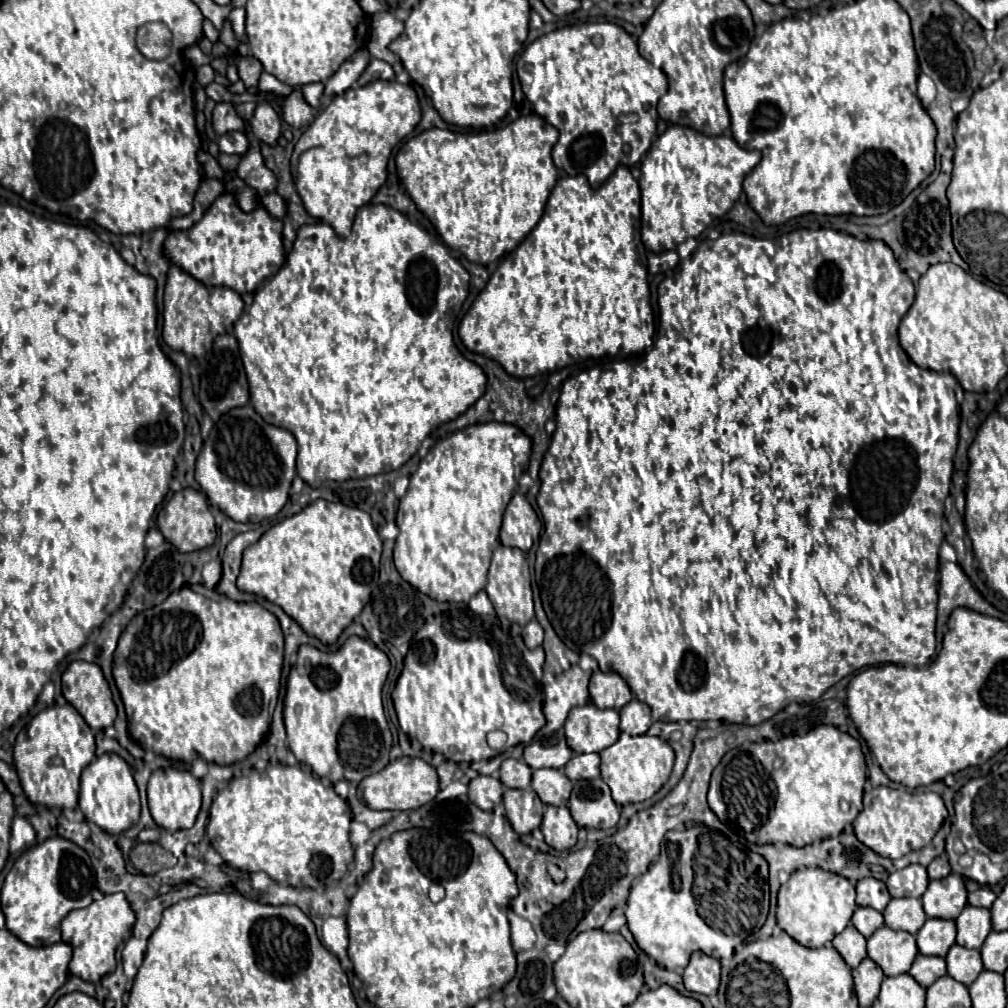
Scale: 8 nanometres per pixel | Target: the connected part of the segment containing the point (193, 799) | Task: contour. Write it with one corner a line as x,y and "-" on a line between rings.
173,766
155,770
149,778
147,796
149,796
149,810
157,826
165,830
181,830
191,828
195,824
195,818
201,808
201,786
199,780
189,770
179,770

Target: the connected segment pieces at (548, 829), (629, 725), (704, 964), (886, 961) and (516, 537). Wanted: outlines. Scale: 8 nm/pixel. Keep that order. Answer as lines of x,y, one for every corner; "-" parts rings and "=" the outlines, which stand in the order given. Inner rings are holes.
545,806
541,832
545,842
559,852
573,848
577,842
577,824
567,806
=
633,698
629,704
625,704
621,708
621,730
637,736
637,734
645,734
651,726
651,708
647,704
643,704
641,700
=
693,952
691,962
683,972
683,982
685,982
685,988
691,992
713,996
717,994
717,988
719,988
719,974
721,974
719,960
703,952
=
889,926
879,928
867,940
867,956
881,966
885,976
899,976
909,972
917,956
915,936
903,930
891,930
=
515,494
505,510
503,526
501,526
501,544
503,546
517,546
523,552
529,552
535,538
540,536
543,529
531,504
523,494

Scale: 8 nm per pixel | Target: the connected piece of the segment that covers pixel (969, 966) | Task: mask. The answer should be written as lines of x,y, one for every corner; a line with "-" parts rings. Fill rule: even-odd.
955,944
947,958
947,974
951,978
955,978
957,982
969,986
983,970
983,962
981,962
981,952
979,950
969,950
969,948
963,948
959,944

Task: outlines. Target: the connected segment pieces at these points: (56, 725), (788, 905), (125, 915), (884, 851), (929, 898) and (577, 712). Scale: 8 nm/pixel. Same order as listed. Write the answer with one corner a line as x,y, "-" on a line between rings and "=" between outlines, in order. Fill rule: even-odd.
55,704
53,708
41,710
19,732
13,748
13,758
25,796
33,804
59,810
75,808
81,770
95,758
95,736
83,716
71,704
=
801,868
793,872
779,890
777,924
799,944
807,948
821,948
825,942
831,942
839,932
843,932
843,928
851,922
855,908
855,886
847,878
821,868
=
123,892
105,894
101,900
91,902
87,908
69,912
61,922
63,942
71,944
71,948
73,948
69,972
87,982
99,982
103,976
115,972
115,966
117,966
115,952
117,952
119,944
129,936
135,920
137,920
137,916
131,910
131,904
123,896
=
877,786
863,796
863,810
853,822
857,838
885,858
899,858
911,850
927,846
943,820
947,818
947,808
939,794
935,792
909,792
893,790
889,786
=
949,874
943,880
931,880
927,892
921,896
925,914
929,918
955,920
967,904
967,890
961,874
=
595,704
577,706
565,720
567,744
573,752
601,752
619,738
619,712
601,710

